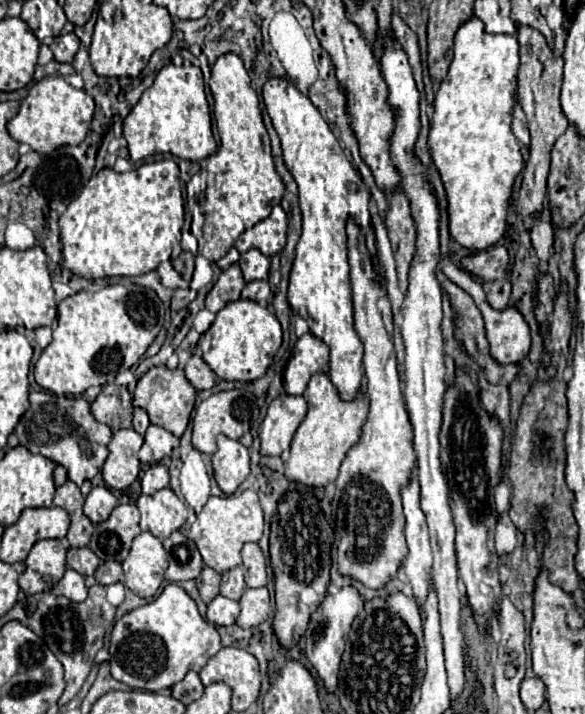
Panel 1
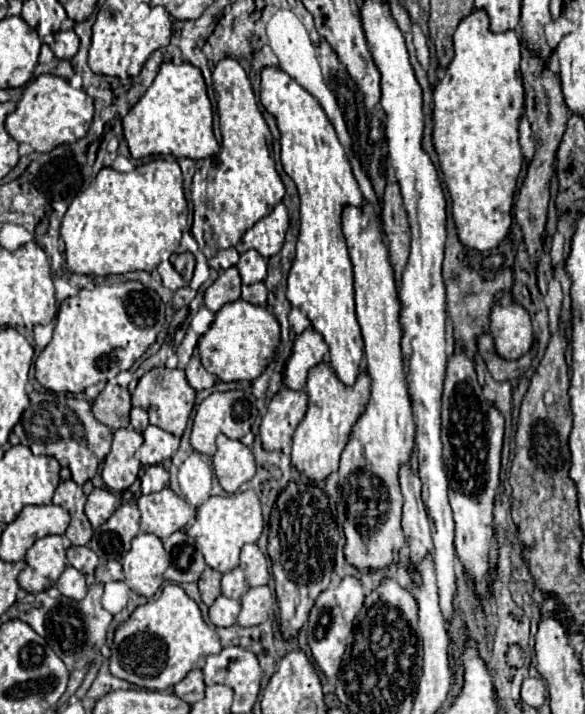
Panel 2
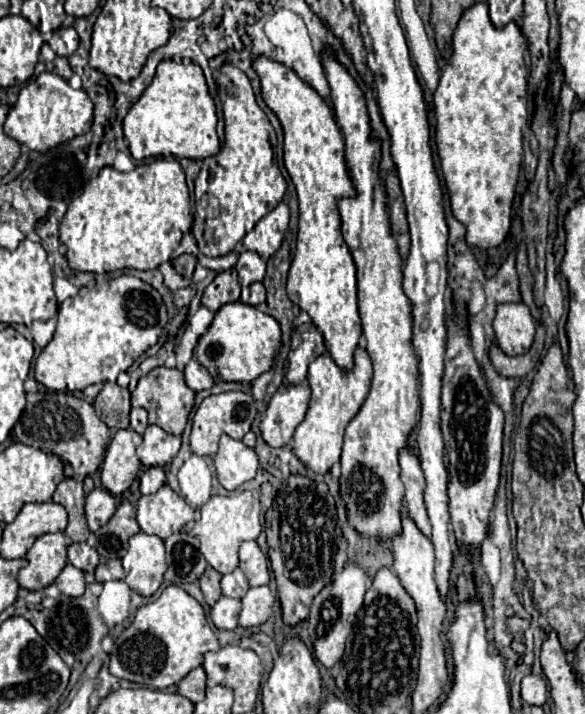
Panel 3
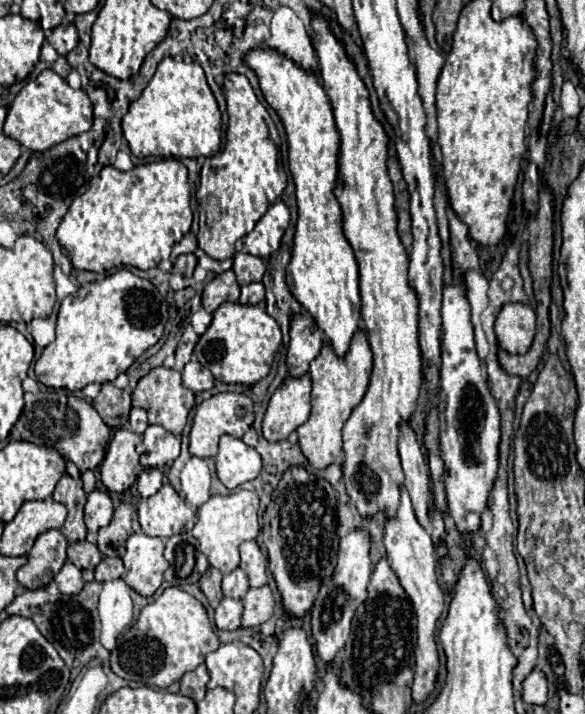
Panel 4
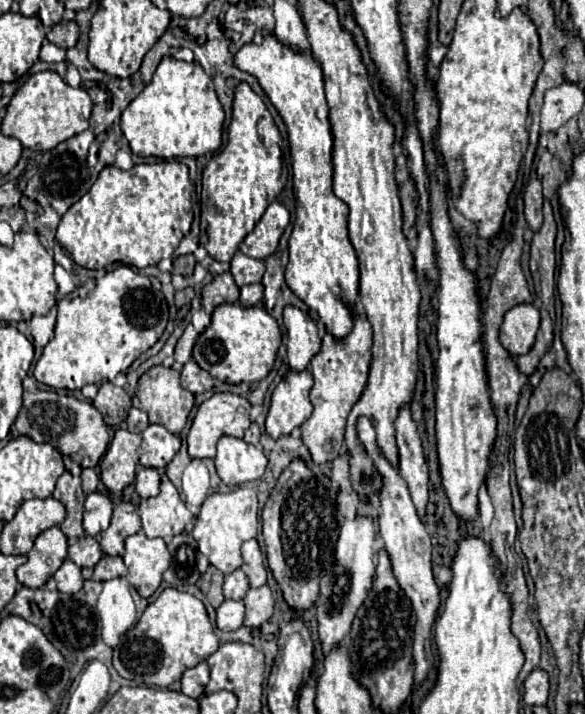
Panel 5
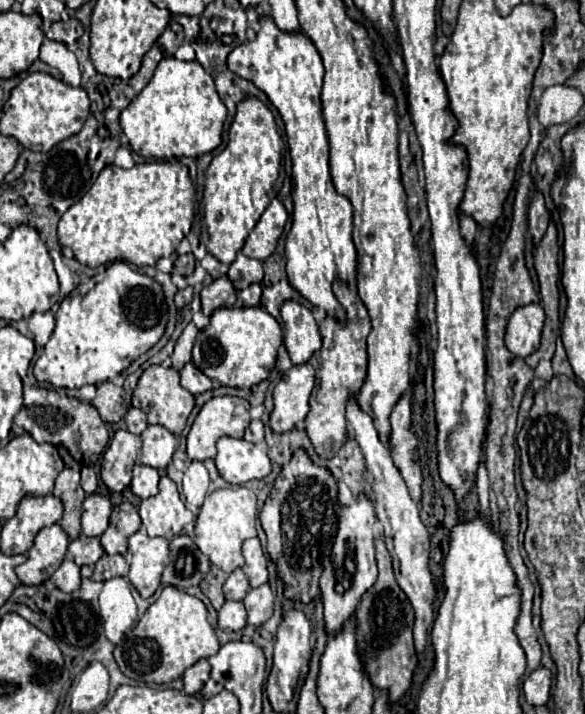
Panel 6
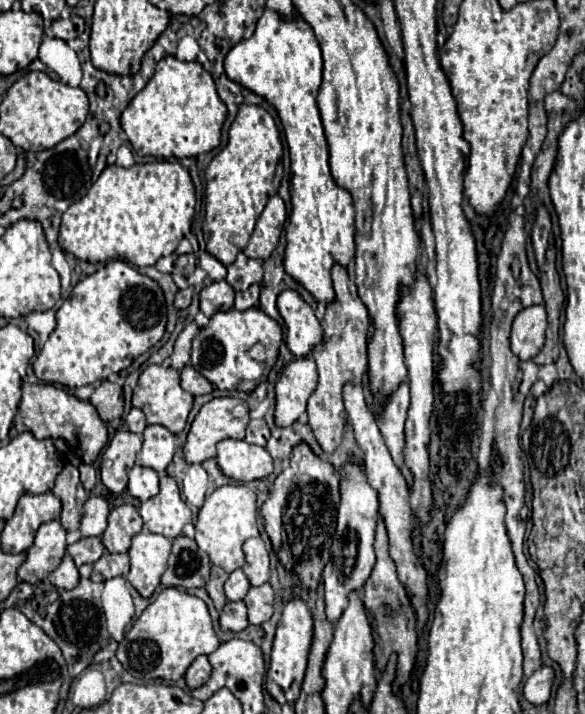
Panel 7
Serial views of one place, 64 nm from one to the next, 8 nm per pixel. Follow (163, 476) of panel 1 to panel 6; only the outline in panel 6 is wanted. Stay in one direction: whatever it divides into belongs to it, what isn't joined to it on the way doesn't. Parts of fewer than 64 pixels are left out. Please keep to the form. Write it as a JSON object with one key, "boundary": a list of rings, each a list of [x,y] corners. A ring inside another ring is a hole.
{"boundary":[[[136,464],[134,472],[132,472],[132,482],[130,482],[130,490],[138,496],[138,498],[150,498],[158,494],[158,472],[150,466],[142,466]]]}

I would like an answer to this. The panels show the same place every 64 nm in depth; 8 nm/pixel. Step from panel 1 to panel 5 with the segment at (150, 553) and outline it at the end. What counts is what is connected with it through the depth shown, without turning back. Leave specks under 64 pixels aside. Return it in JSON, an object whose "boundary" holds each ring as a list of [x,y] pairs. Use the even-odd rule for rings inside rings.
{"boundary":[[[142,530],[130,538],[126,538],[126,552],[122,556],[126,566],[128,566],[128,584],[132,584],[140,596],[150,598],[156,588],[162,582],[162,572],[170,566],[170,552],[166,548],[166,542],[162,538],[148,538]]]}

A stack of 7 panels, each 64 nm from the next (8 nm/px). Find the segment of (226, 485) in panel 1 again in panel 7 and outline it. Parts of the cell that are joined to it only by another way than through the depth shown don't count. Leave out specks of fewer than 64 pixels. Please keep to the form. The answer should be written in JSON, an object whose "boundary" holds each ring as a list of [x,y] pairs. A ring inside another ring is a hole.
{"boundary":[[[222,440],[218,444],[218,466],[234,480],[258,480],[266,478],[274,470],[272,456],[262,446],[252,446],[246,440]]]}

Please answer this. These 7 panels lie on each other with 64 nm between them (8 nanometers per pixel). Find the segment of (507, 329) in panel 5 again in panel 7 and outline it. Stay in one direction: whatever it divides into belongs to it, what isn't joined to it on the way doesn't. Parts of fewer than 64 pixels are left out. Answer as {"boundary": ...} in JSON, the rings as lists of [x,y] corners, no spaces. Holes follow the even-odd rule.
{"boundary":[[[530,306],[524,308],[516,318],[514,318],[514,328],[512,328],[512,352],[520,360],[532,360],[544,346],[546,340],[546,308],[544,306]]]}

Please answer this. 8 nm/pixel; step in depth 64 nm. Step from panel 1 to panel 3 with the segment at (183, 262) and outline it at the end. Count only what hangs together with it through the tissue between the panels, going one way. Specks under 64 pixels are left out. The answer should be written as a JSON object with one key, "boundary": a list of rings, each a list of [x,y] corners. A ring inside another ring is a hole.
{"boundary":[[[182,254],[173,260],[173,266],[176,272],[185,278],[191,279],[197,261],[197,257],[192,254]]]}

